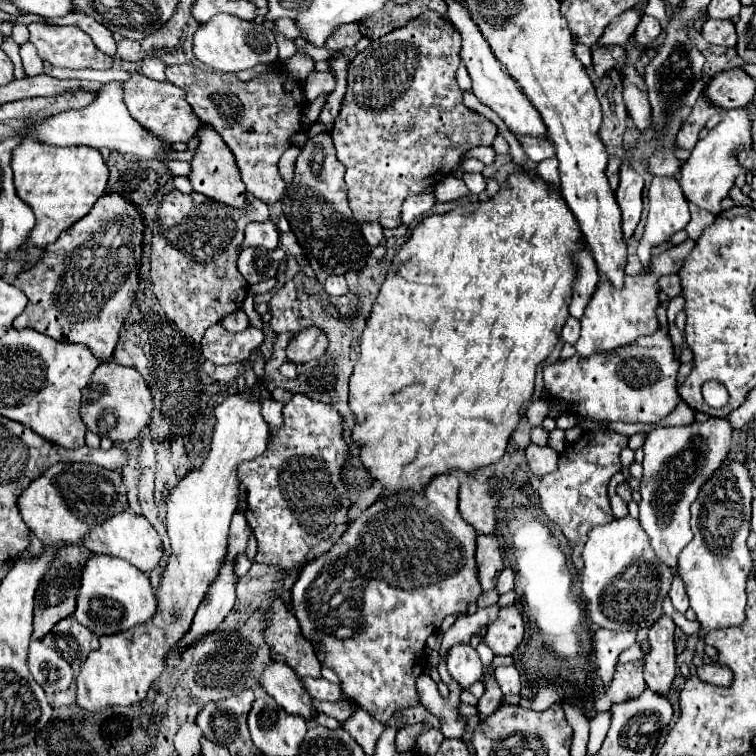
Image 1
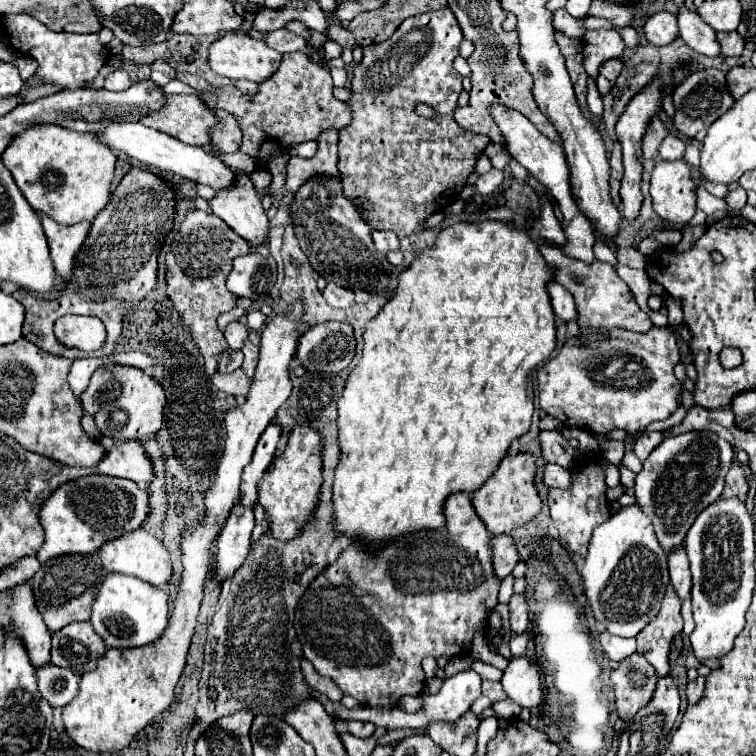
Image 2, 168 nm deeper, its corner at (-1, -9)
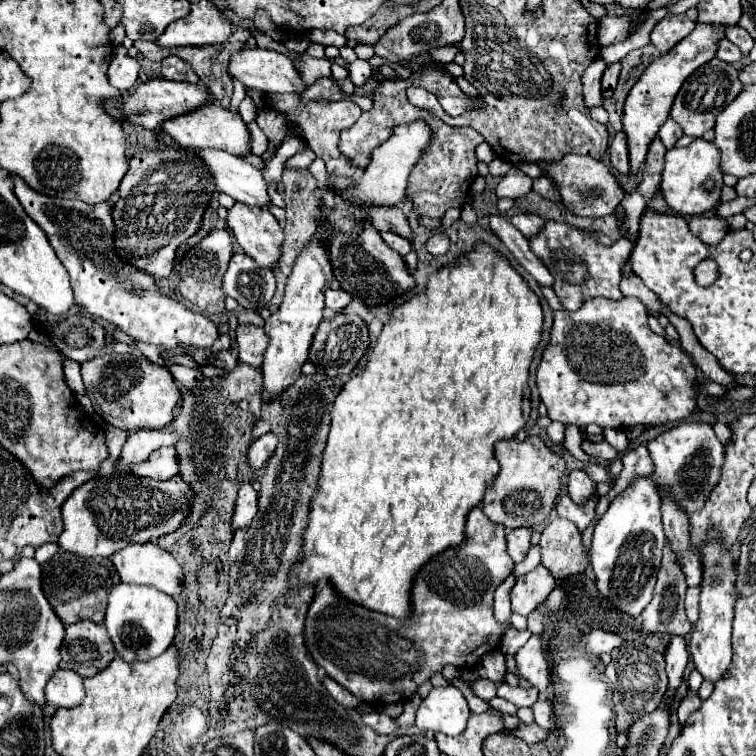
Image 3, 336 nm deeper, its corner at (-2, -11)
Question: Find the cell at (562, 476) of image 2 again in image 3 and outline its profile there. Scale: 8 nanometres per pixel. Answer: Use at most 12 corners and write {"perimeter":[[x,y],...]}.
{"perimeter":[[584,470],[568,474],[568,496],[586,502],[596,492],[596,482]]}

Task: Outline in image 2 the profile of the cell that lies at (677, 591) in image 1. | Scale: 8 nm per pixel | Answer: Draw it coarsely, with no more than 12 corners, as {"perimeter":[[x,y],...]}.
{"perimeter":[[685,546],[669,554],[669,574],[681,600],[691,596]]}

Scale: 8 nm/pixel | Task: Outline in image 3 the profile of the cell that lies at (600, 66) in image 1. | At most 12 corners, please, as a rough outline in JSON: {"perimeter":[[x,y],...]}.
{"perimeter":[[620,62],[610,64],[602,76],[602,96],[610,98],[618,76]]}

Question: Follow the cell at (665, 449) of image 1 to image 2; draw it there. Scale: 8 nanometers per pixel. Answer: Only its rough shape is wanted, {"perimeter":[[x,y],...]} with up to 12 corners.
{"perimeter":[[669,436],[643,462],[635,498],[665,554],[721,496],[731,444]]}

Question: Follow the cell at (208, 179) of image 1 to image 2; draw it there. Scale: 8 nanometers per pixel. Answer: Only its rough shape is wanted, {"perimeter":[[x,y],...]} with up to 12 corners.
{"perimeter":[[237,172],[209,202],[235,234],[263,246],[269,218],[261,198]]}

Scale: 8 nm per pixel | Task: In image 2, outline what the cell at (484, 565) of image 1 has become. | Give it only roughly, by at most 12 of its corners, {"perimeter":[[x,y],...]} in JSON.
{"perimeter":[[493,536],[495,574],[513,572],[519,548],[511,536]]}

